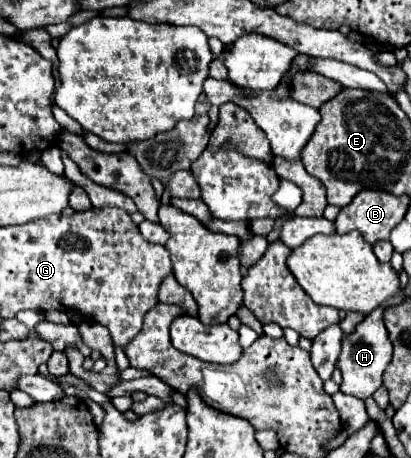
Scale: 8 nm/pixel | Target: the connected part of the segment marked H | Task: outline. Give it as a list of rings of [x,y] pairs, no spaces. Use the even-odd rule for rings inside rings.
[[[376,308],[366,316],[364,322],[356,326],[356,330],[342,340],[342,352],[338,358],[338,366],[342,372],[340,392],[356,396],[360,400],[370,398],[382,386],[382,374],[392,360],[392,342],[388,340],[388,332],[382,322],[382,310]]]

